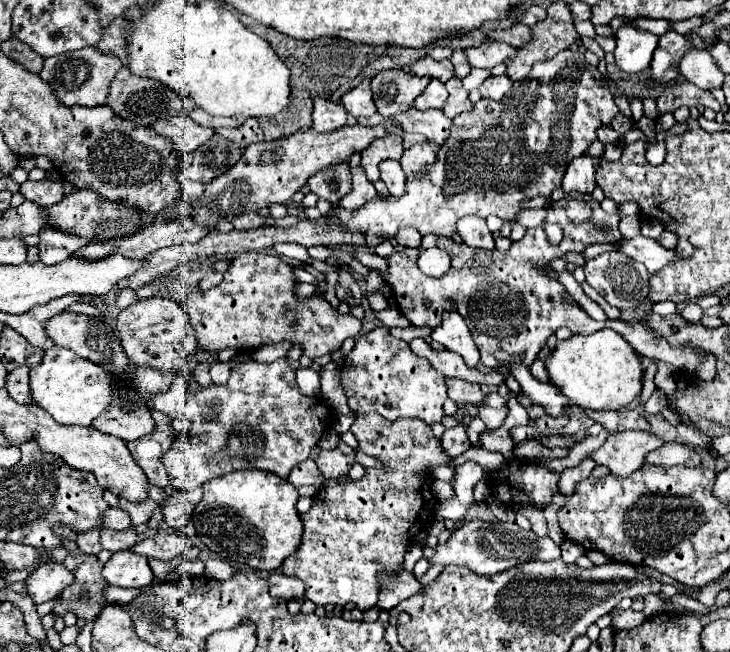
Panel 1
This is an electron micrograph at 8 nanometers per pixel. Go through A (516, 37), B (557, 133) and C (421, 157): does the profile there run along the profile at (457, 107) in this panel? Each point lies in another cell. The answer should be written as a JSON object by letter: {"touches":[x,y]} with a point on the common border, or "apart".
{"A":"apart","B":{"touches":[464,112]},"C":"apart"}

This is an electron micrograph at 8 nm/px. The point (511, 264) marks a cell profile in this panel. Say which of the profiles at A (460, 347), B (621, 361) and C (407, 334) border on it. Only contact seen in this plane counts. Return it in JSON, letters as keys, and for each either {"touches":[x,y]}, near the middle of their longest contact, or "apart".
{"A":{"touches":[466,325]},"B":{"touches":[614,331]},"C":{"touches":[423,325]}}

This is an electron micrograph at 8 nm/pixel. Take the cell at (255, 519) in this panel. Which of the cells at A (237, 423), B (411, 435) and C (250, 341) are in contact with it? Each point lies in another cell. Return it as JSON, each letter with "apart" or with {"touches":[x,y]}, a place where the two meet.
{"A":{"touches":[246,468]},"B":{"touches":[298,544]},"C":"apart"}

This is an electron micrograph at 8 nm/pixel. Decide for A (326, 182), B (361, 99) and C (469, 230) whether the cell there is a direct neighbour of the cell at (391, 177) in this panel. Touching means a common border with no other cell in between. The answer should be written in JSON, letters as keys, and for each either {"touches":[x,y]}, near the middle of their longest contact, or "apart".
{"A":"apart","B":"apart","C":"apart"}

